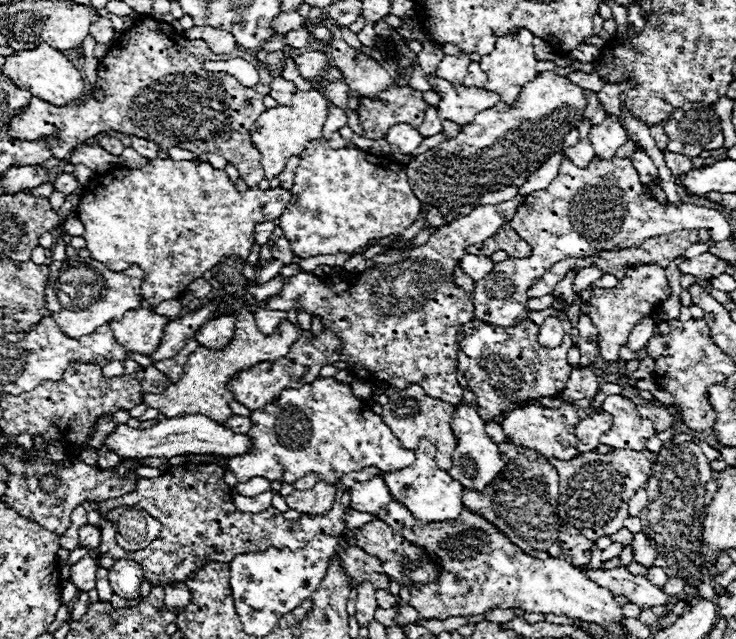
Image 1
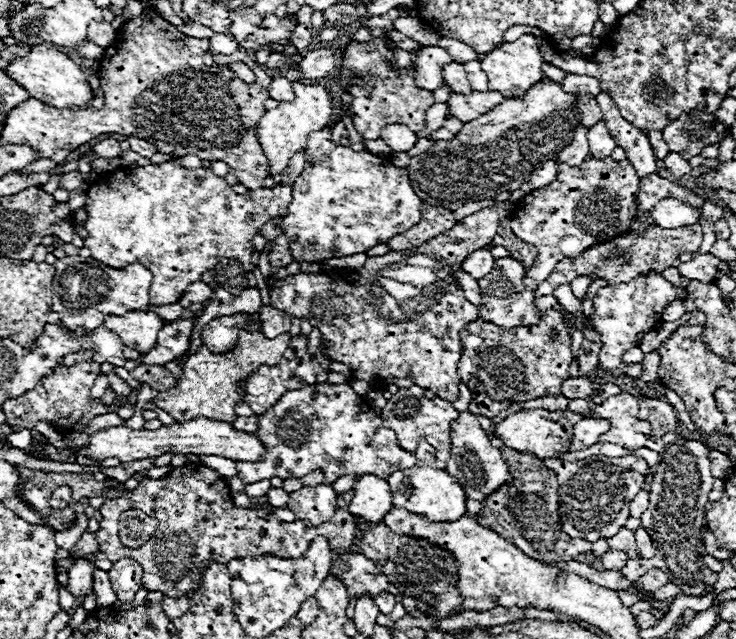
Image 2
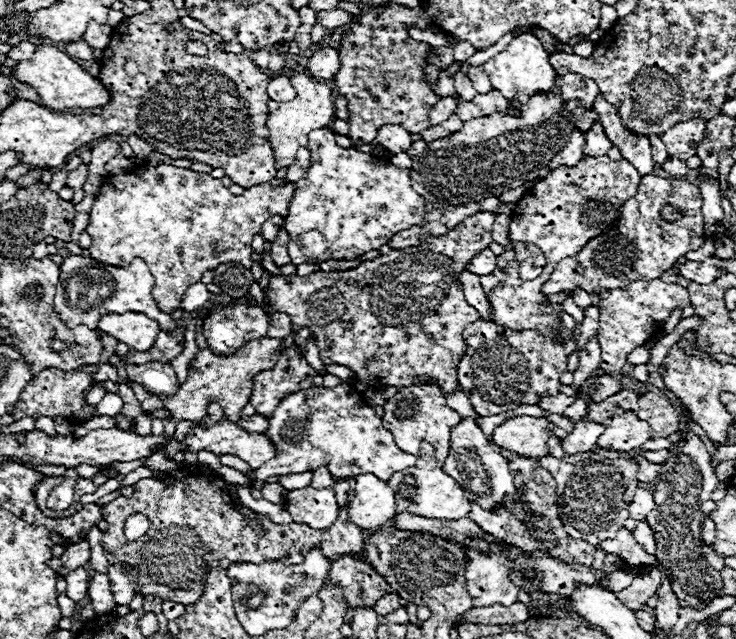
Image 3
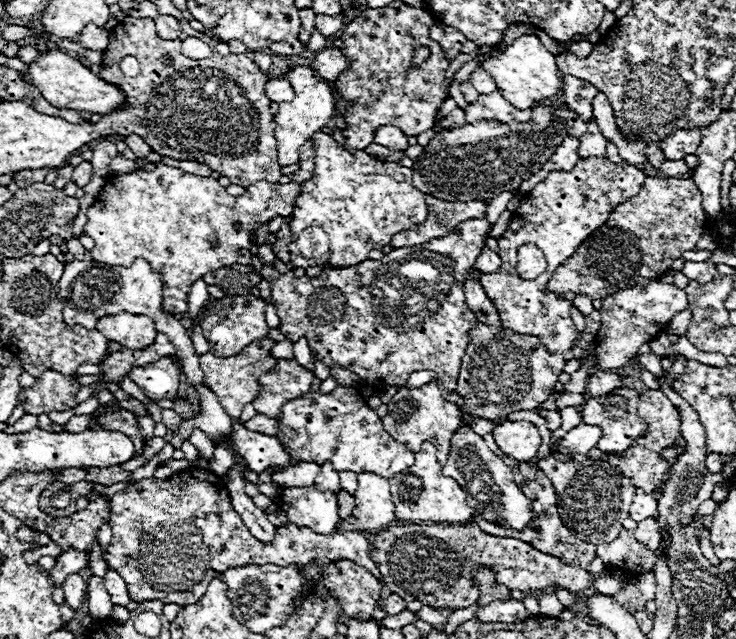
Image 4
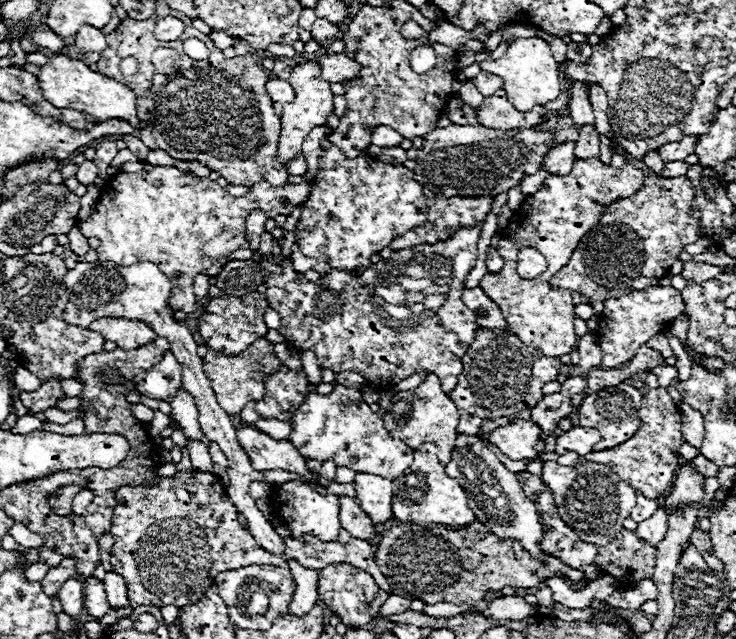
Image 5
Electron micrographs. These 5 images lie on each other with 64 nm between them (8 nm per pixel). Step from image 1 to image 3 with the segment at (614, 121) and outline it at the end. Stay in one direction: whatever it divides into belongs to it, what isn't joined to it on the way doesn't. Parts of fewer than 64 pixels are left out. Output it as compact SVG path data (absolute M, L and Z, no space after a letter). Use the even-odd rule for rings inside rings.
M594 122L584 136L586 136L586 148L584 148L586 156L606 156L608 150L612 148L612 142L608 140L600 122Z

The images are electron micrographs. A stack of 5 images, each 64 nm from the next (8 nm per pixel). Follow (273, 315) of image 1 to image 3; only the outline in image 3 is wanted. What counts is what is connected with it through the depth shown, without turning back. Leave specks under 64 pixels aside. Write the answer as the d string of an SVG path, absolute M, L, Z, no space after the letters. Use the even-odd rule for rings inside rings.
M272 312L268 326L270 328L268 328L268 334L266 336L272 336L272 338L286 338L292 332L292 322L282 312Z

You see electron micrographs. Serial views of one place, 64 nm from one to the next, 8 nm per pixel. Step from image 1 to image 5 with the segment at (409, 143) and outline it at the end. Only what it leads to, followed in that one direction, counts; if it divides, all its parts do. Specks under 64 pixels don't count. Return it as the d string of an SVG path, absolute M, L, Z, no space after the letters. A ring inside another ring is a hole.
M382 124L382 126L376 126L372 130L372 144L376 144L376 146L394 148L394 146L400 146L400 142L402 142L402 136L390 126Z

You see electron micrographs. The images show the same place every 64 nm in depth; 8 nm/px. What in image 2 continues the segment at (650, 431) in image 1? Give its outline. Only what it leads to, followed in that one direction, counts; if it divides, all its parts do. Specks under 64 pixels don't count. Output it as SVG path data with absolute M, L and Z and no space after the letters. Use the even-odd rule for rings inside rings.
M628 392L610 396L606 402L596 406L592 410L592 416L608 416L612 420L612 428L600 438L600 442L610 442L628 450L638 450L646 446L652 428L636 414L638 414L638 402Z

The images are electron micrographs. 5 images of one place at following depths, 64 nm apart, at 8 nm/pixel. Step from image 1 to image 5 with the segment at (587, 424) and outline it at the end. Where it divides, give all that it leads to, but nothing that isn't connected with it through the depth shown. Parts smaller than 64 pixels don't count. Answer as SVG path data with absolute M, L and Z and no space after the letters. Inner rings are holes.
M574 426L570 432L558 436L556 440L556 454L566 454L566 452L578 452L580 456L592 452L592 446L600 440L600 432L596 428L586 428L586 426Z

